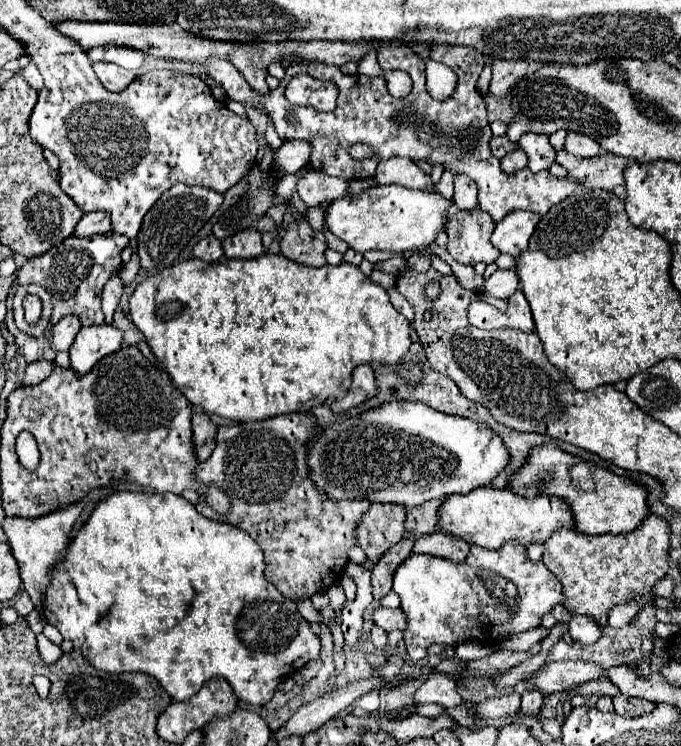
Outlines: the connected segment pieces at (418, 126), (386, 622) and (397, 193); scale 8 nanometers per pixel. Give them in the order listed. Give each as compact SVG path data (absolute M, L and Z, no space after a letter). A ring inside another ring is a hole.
M389 46L389 50L379 50L377 54L383 72L405 70L411 76L413 90L405 98L393 98L387 92L387 80L383 76L377 78L367 78L359 74L347 76L337 66L327 64L291 64L281 84L267 96L255 94L247 86L247 80L239 74L239 70L231 62L211 62L205 64L205 68L209 70L211 78L225 88L231 100L261 106L265 114L271 116L281 140L311 142L313 152L309 158L309 166L329 176L339 176L347 180L369 178L377 168L377 162L393 156L407 156L415 162L417 160L427 160L431 164L439 162L443 164L443 168L449 168L455 174L467 174L469 178L473 178L479 186L479 208L489 212L495 222L503 220L505 214L509 214L511 210L529 210L535 214L547 214L553 204L571 196L577 188L581 188L581 184L569 176L555 178L549 174L549 170L543 170L539 174L531 172L529 168L523 168L515 174L505 174L501 170L499 160L489 150L491 130L487 122L483 96L477 90L477 80L483 70L483 54L479 50L469 48L471 46L435 46L431 50L433 60L447 64L459 76L455 94L445 102L429 98L425 90L425 64L421 56L415 54L409 46ZM297 74L309 74L319 80L335 82L339 88L337 110L323 114L313 108L295 106L287 102L285 88L289 80ZM353 144L371 146L373 156L365 160L351 158L349 148Z
M377 608L373 612L375 624L383 630L405 630L407 628L407 616L401 608Z
M397 184L371 186L361 194L347 194L329 204L325 214L325 228L349 244L357 252L391 250L407 252L433 244L445 232L453 200L433 190L409 190Z

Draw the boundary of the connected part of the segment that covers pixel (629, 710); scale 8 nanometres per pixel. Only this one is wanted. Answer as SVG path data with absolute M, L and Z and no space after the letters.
M623 694L613 696L613 704L615 704L615 712L623 718L637 718L637 716L645 716L651 714L655 710L655 704L643 698L625 698Z

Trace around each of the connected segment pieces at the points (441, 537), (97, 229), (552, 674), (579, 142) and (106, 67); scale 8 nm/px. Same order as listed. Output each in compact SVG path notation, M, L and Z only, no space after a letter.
M433 532L433 534L423 534L421 538L417 538L413 550L419 554L431 554L431 556L447 558L455 564L461 564L469 554L469 544L459 538L451 538L449 534Z
M89 212L77 222L73 234L79 236L79 238L89 238L93 234L107 234L109 230L111 230L111 222L109 222L107 214L103 214L103 212Z
M565 660L565 662L551 662L549 666L537 670L531 682L545 694L555 694L571 690L577 684L601 678L607 678L607 670L601 668L599 664L583 660Z
M567 132L565 138L565 150L573 156L597 156L601 152L601 146L591 140L585 134L577 134L577 132Z
M95 62L93 70L101 80L101 84L111 92L121 92L135 80L135 74L131 70L125 70L111 62Z

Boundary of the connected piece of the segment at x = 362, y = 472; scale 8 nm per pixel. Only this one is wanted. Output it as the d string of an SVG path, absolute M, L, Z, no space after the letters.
M389 402L387 406L369 410L359 418L337 420L319 434L309 450L313 480L327 496L335 500L367 498L369 502L391 502L405 508L421 506L433 498L467 494L469 490L489 486L493 478L505 470L509 460L511 454L503 438L499 438L499 434L487 424L461 416L445 416L419 402Z

